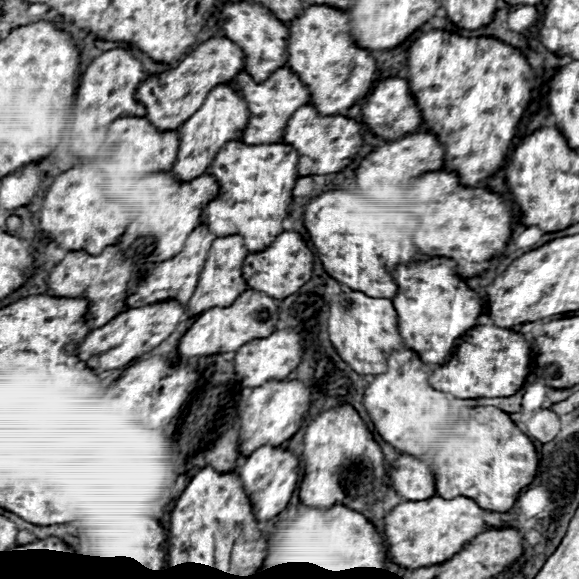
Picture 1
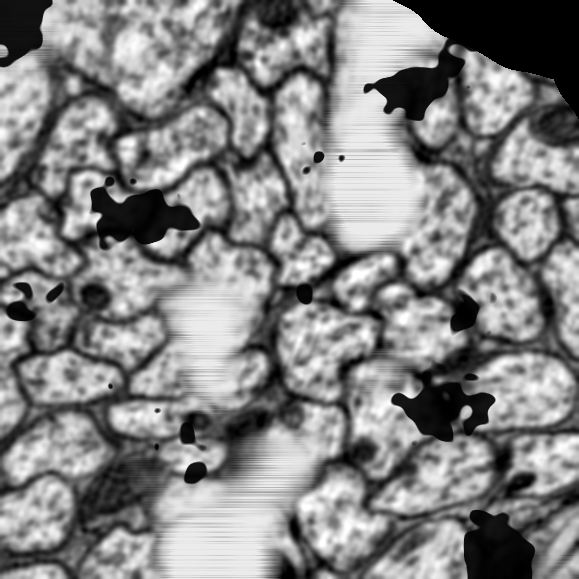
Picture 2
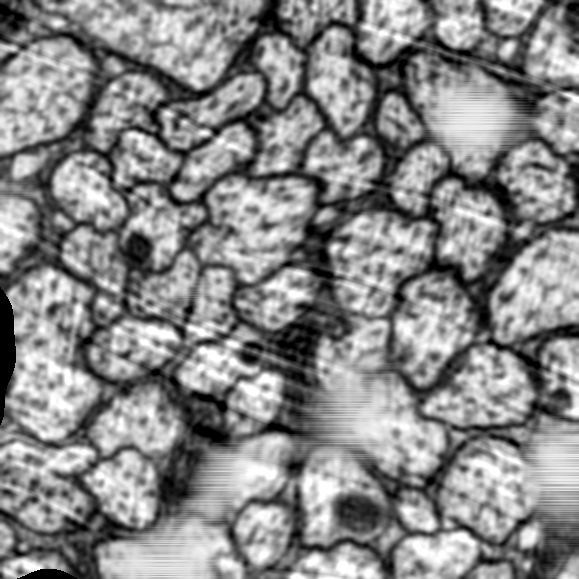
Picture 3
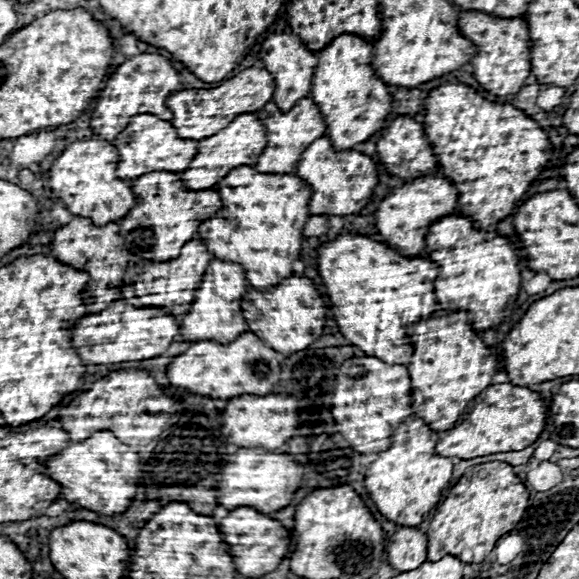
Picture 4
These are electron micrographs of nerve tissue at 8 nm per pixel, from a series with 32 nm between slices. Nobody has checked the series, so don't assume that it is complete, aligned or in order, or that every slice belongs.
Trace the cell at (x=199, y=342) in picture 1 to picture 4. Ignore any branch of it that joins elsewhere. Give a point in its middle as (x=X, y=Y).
(x=252, y=366)

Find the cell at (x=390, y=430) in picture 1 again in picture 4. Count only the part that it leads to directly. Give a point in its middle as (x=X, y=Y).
(x=409, y=483)

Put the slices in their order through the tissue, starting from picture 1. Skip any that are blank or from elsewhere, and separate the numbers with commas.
1, 4, 3, 2

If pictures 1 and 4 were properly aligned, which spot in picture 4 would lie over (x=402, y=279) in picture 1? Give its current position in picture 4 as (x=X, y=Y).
(x=421, y=341)

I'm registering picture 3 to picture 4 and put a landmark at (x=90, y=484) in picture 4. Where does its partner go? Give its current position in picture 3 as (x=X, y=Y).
(x=124, y=500)

